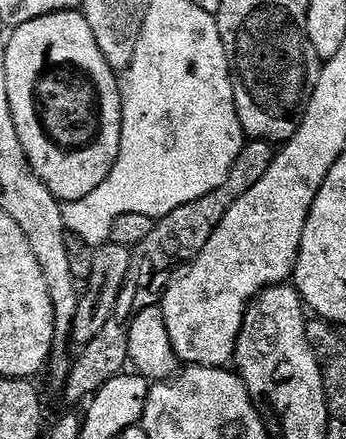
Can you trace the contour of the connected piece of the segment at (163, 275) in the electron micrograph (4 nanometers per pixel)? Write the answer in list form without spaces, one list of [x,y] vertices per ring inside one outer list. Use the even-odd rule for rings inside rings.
[[[240,158],[235,161],[229,178],[216,192],[189,202],[162,217],[156,223],[153,234],[149,234],[149,238],[145,238],[145,242],[136,246],[131,254],[131,265],[129,274],[123,283],[123,292],[119,296],[117,312],[120,317],[130,318],[138,309],[162,305],[163,295],[167,293],[176,273],[199,257],[201,250],[205,250],[209,238],[213,238],[221,218],[225,218],[229,213],[230,207],[247,191],[252,190],[253,186],[256,186],[257,182],[265,177],[265,174],[269,173],[272,163],[270,159],[247,159]]]

